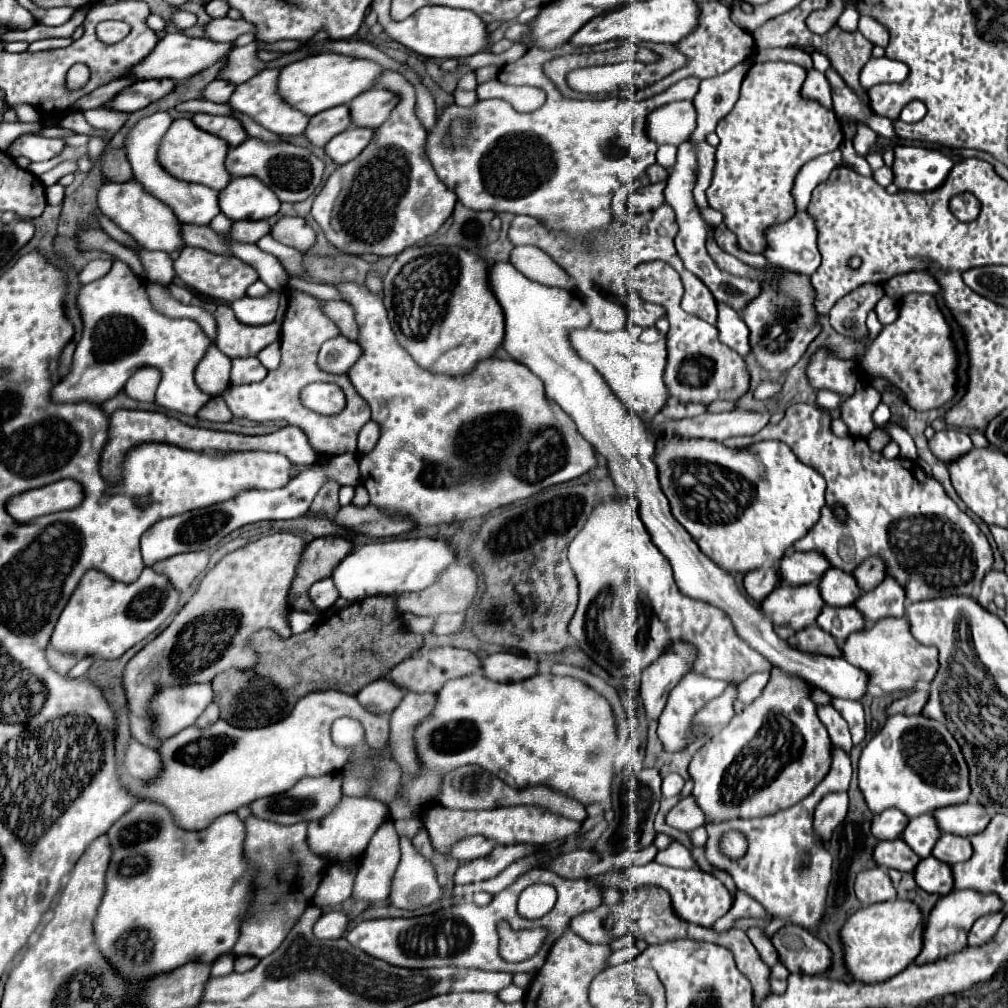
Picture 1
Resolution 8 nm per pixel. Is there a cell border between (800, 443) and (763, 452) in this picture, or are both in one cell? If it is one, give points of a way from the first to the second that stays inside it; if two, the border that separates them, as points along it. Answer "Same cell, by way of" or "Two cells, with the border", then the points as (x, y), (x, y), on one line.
Two cells, with the border (723, 443), (727, 448), (744, 450), (760, 441), (778, 440), (784, 442), (803, 464), (810, 466), (821, 474), (826, 482), (825, 492)

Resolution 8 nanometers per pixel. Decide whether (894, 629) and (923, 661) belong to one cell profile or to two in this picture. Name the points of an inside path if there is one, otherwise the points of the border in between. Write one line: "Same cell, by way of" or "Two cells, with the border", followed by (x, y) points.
Same cell, by way of (905, 647)

